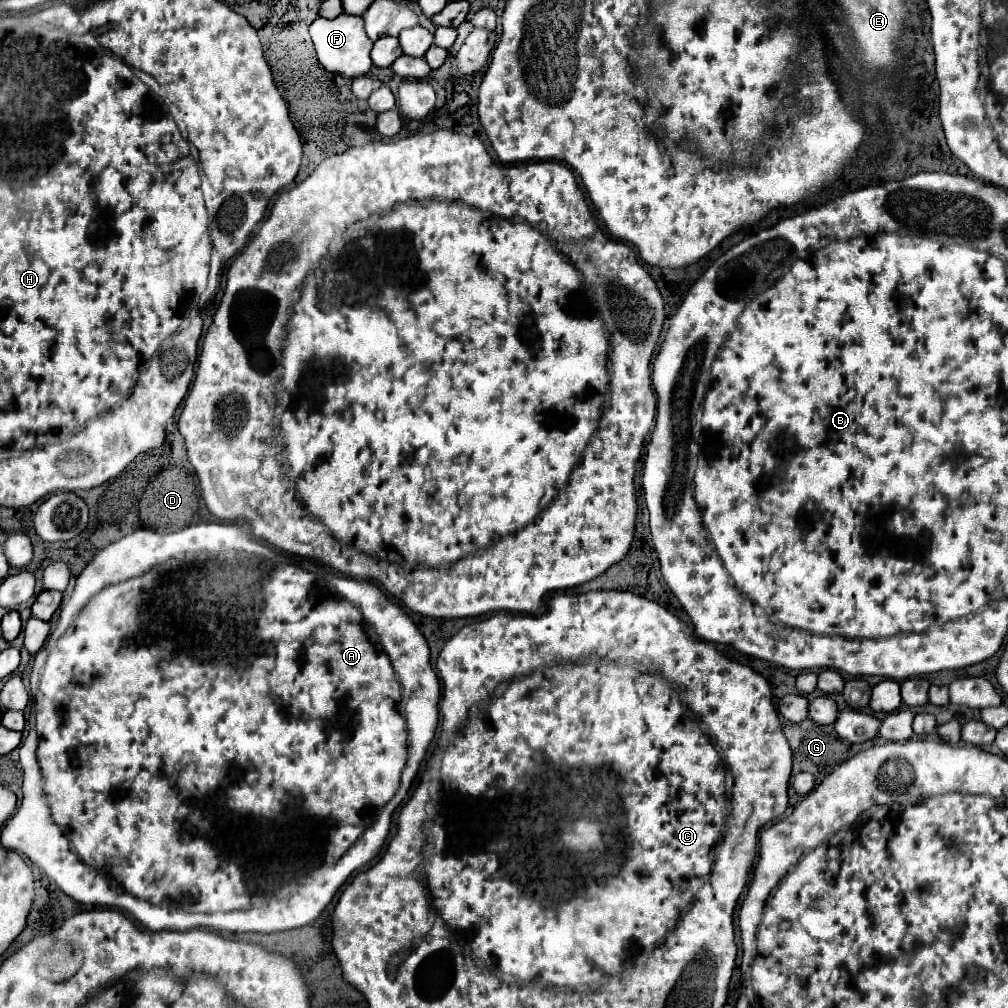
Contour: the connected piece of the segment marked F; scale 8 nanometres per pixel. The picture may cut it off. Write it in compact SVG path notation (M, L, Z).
M338 15L336 19L324 19L318 17L310 25L310 37L314 41L318 61L322 67L330 73L338 73L344 77L360 77L366 75L372 69L372 59L370 59L370 49L372 49L372 39L368 39L364 31L364 19L362 17L352 17L352 15Z

